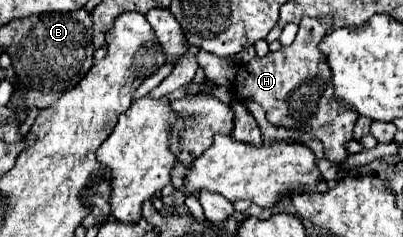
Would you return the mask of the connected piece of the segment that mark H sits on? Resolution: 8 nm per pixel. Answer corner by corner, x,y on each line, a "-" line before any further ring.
333,16
303,18
291,46
281,48
279,52
269,52
263,58
253,58
247,66
241,66
235,76
235,92
263,106
271,124
313,134
323,142
327,160
343,162
347,158
345,144
353,140
353,126
359,114
351,112
351,108
343,108
343,104
335,100
331,68
327,68
327,60
323,60
323,52
319,52
319,42
331,26

